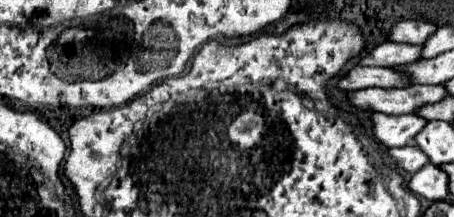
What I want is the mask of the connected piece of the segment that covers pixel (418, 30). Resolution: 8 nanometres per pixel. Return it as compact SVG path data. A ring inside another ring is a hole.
M400 20L390 28L388 40L392 42L404 42L404 44L422 44L426 42L428 34L432 34L436 26L432 22L424 20Z

